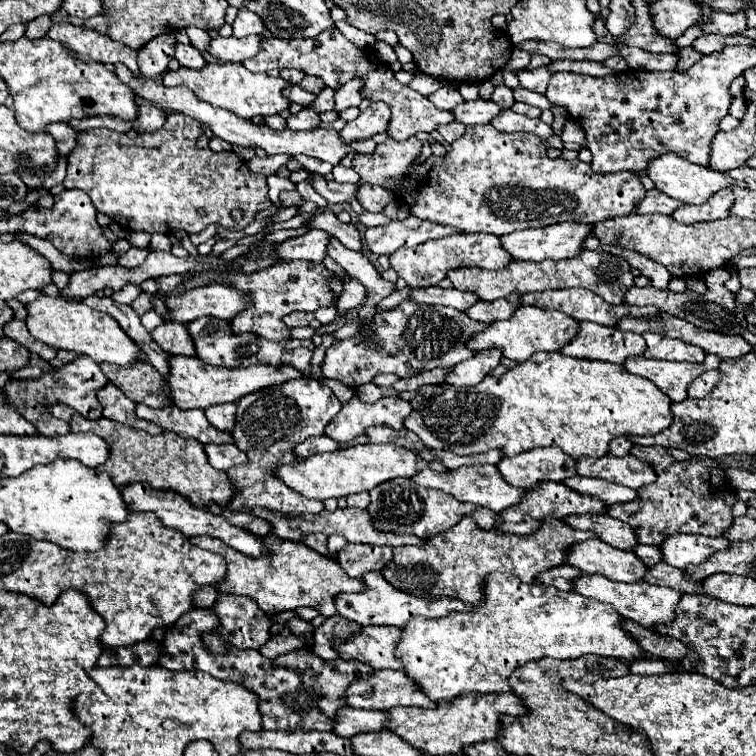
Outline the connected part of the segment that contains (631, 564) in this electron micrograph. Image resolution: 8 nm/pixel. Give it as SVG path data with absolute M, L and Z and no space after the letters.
M591 538L577 542L567 550L567 564L583 574L603 574L619 582L639 582L647 566L633 554Z

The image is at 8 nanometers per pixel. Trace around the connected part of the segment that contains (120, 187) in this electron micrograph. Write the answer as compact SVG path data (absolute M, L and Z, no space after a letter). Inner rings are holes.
M175 112L167 114L167 122L159 128L159 132L155 132L155 134L139 134L139 136L135 138L135 142L133 142L127 134L111 132L111 130L77 132L77 146L67 154L67 176L65 176L65 180L63 180L63 186L65 186L65 188L79 188L79 190L87 192L87 194L91 196L93 206L97 208L97 212L103 212L103 214L111 216L119 226L123 226L125 230L131 230L131 232L145 230L145 232L149 232L149 234L159 232L159 234L167 234L167 236L169 236L169 234L173 234L173 232L177 232L177 230L185 230L187 234L193 234L193 232L201 232L201 230L203 230L205 226L209 226L211 222L221 222L221 224L227 222L227 224L233 224L231 210L241 210L241 212L243 212L243 220L241 220L241 222L235 222L235 228L237 228L237 230L239 230L239 228L245 228L249 222L253 222L255 212L265 210L265 208L271 208L271 202L269 202L269 196L267 196L267 178L265 178L263 174L253 174L253 172L247 168L247 164L245 164L235 152L211 152L211 150L207 150L207 148L199 150L199 148L195 146L195 142L197 142L197 136L201 136L201 132L203 132L203 130L201 130L201 124L199 124L197 120L187 118L187 116L183 116L183 114L175 114ZM199 208L205 208L205 212L207 212L205 218L201 218L201 216L197 214Z

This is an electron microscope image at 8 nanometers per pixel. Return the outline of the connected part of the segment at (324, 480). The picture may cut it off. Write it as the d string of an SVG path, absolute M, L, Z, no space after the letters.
M363 444L345 450L313 454L309 458L301 458L295 464L279 466L275 468L275 476L305 498L327 500L327 498L345 498L355 492L367 492L371 490L371 486L377 486L397 476L411 478L423 468L445 470L445 466L439 466L439 462L425 462L417 456L417 452L405 450L395 444Z

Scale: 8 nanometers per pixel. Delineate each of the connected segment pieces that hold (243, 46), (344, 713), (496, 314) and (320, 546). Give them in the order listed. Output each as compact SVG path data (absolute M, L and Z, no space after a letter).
M217 36L209 42L207 52L223 62L243 62L245 58L253 58L259 52L259 44L261 36L245 36L245 38Z
M349 708L339 710L339 718L335 718L335 730L333 734L339 734L343 738L351 738L361 732L377 732L385 726L387 714L379 710L359 710Z
M511 294L503 300L495 300L495 302L483 302L479 300L475 306L467 308L465 314L475 318L475 320L481 320L481 322L495 322L495 320L501 320L501 318L509 318L511 312L515 306L521 306L519 302L519 294Z
M305 534L301 540L303 544L307 544L309 548L312 548L321 555L326 556L327 552L327 537L325 534Z

